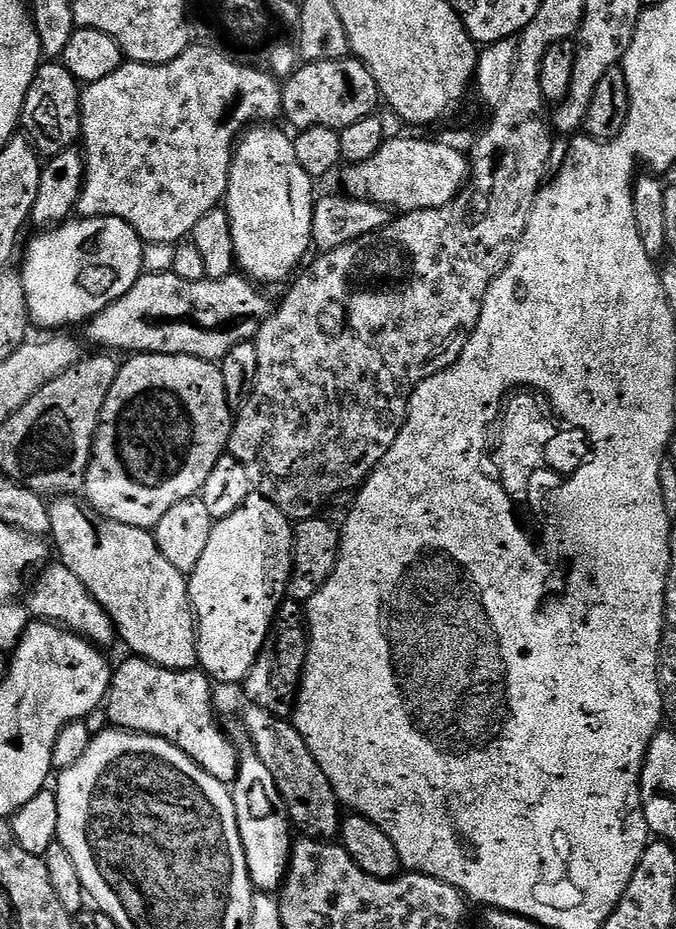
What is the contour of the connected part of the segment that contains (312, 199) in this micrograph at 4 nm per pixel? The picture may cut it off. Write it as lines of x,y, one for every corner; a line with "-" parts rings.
252,126
246,134
241,135
230,166
228,192
222,201
223,207
228,209
230,234
234,234
236,268
260,286
282,283
299,266
308,248
313,247
312,223
318,199
318,192
312,189
312,176
298,166
292,145
293,137
272,127
276,126

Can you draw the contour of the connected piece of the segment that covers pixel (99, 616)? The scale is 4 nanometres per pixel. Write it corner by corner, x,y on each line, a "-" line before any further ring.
52,563
39,573
41,576
36,580
36,592
27,593
29,596
28,600
26,599
26,607
29,617
40,622
59,624
61,628
83,636
97,648
108,650
108,647
114,642
117,643
118,640
114,622
108,617
106,610
102,610
102,606
93,598
90,590
86,590
82,582
78,582
75,574
70,574
70,570
64,564

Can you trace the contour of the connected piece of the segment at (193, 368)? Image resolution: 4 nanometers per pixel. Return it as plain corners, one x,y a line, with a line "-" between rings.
136,354
125,360
128,361
119,365
114,386
110,386
110,394
100,412
100,425
96,427
96,439
92,441
92,461
88,464
83,491
88,492
87,503
108,520
152,530
162,518
162,514
166,514
166,510
174,506
174,502
182,502
200,493
206,478
210,478
210,470
214,470
220,457
225,455
228,439
232,433
234,408
226,398
226,386
222,382
222,374
213,361
199,360
193,356
163,356
162,354

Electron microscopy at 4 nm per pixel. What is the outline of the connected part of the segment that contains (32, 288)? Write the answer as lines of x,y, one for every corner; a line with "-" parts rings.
89,216
87,218
72,218
67,222
44,230
41,236
36,236
28,244
28,253
24,256
24,289
28,303
28,315
33,325
41,324
48,330
68,330
71,324
83,325
98,315
106,306
110,306
144,272
142,254
145,243
122,218
113,216

